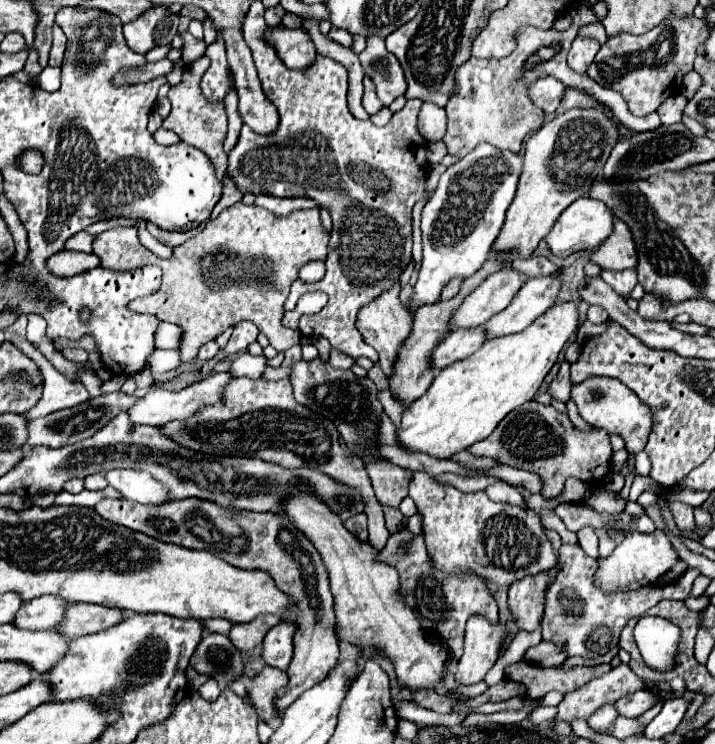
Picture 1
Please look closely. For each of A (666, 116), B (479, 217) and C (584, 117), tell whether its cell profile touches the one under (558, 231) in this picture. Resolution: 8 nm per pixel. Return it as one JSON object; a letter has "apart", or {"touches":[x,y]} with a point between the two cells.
{"A":"apart","B":"apart","C":{"touches":[563,212]}}

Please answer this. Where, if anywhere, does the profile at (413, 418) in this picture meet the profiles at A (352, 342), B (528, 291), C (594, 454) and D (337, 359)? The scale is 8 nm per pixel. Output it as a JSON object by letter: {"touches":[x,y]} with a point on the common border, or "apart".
{"A":"apart","B":{"touches":[525,328]},"C":{"touches":[499,422]},"D":"apart"}

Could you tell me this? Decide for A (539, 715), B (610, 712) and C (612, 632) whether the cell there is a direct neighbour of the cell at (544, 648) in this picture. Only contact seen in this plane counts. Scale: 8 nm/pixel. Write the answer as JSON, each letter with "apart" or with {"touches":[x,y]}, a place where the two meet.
{"A":"apart","B":"apart","C":{"touches":[557,646]}}

